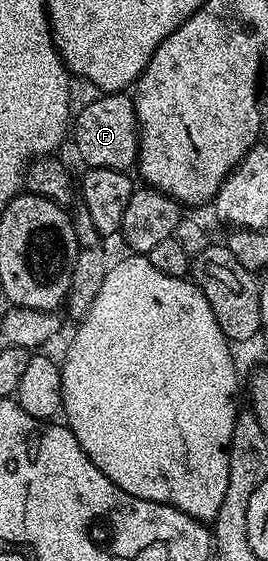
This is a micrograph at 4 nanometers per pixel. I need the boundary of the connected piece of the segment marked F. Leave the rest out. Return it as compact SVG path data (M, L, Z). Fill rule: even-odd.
M102 93L91 103L86 103L82 108L77 108L72 119L72 143L78 150L80 158L86 162L87 168L99 167L100 169L116 169L129 172L138 162L138 118L134 108L134 100L126 93Z

